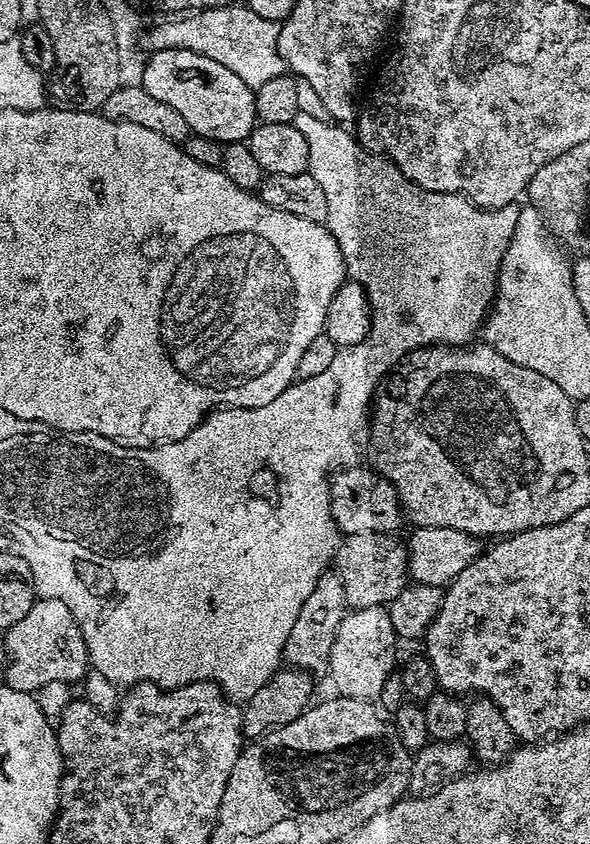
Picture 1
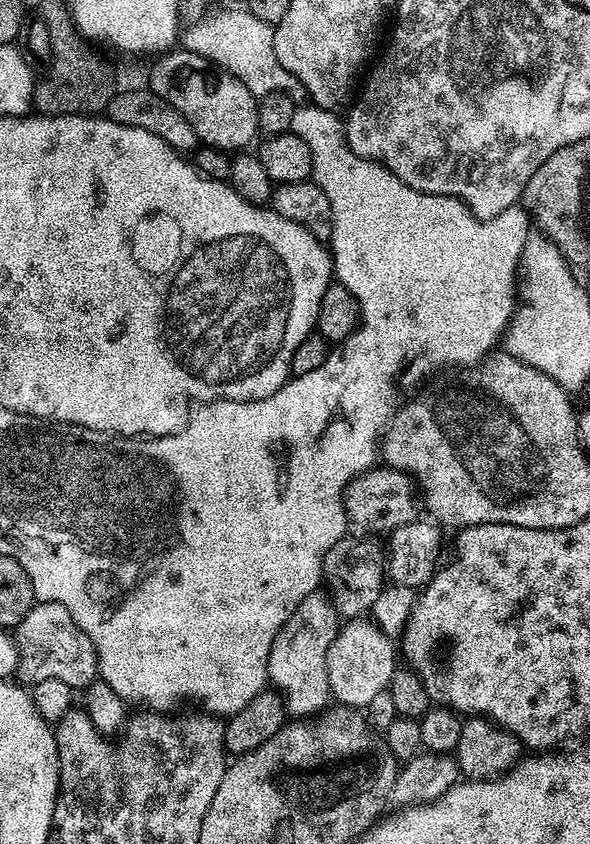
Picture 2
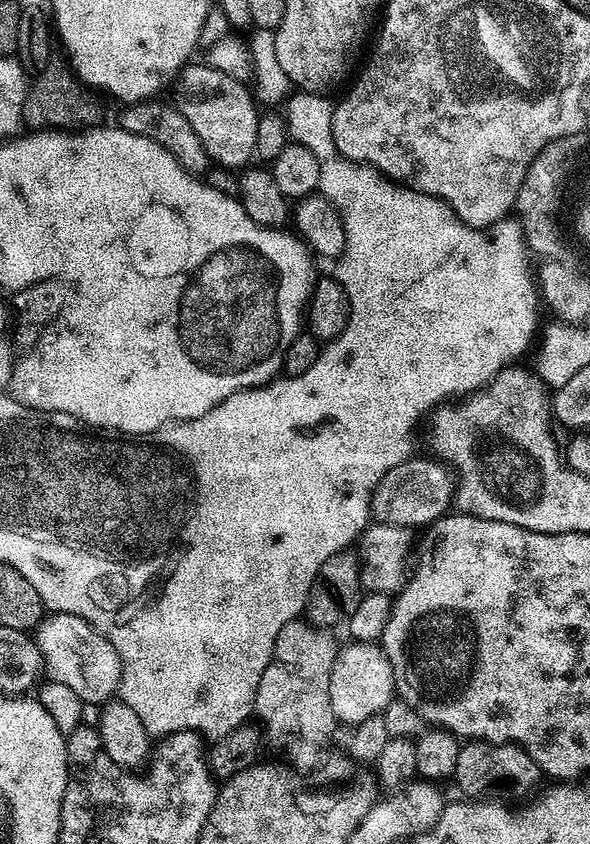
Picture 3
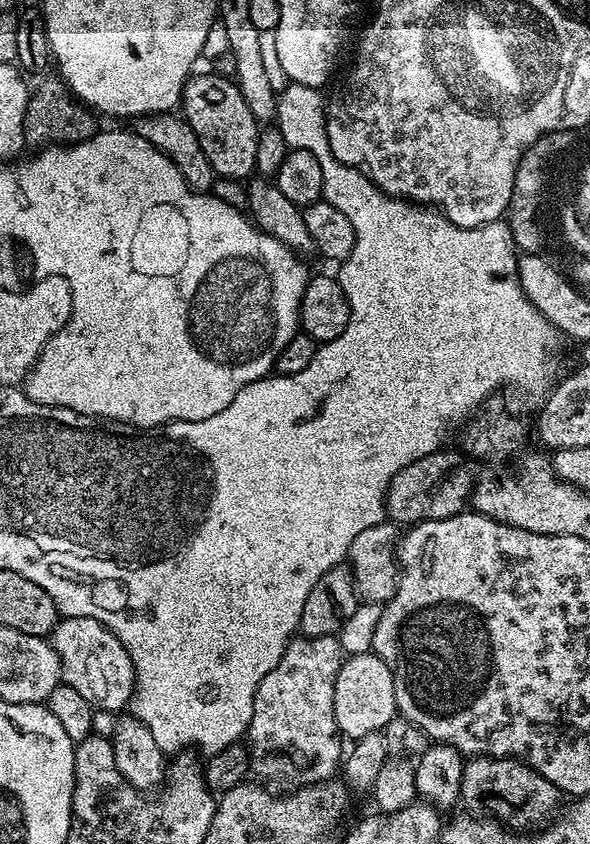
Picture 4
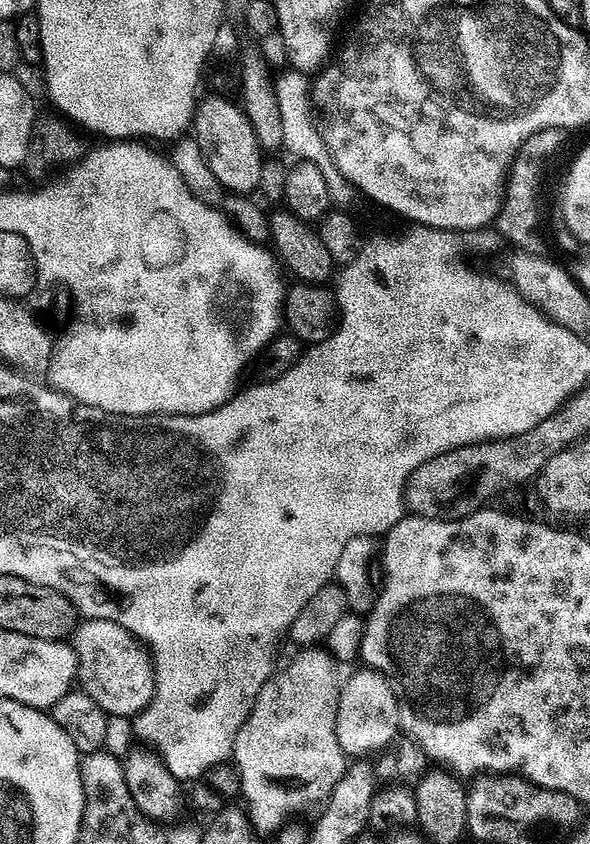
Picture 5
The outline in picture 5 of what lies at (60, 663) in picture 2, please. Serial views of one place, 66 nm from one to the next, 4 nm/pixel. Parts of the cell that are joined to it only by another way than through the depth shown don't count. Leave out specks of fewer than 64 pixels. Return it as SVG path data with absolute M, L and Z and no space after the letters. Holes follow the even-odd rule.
M81 619L71 633L70 643L76 655L79 687L109 716L132 718L148 705L155 693L152 659L144 645L116 620Z

